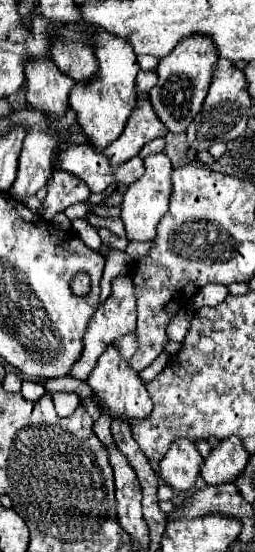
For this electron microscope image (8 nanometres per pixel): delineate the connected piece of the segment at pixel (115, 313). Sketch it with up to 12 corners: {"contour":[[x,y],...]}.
{"contour":[[115,277],[69,376],[86,381],[107,345],[137,323],[133,281]]}

